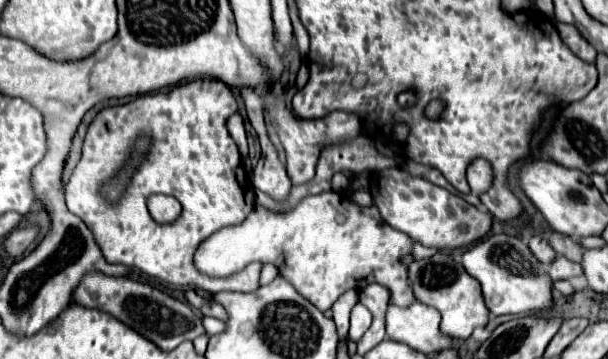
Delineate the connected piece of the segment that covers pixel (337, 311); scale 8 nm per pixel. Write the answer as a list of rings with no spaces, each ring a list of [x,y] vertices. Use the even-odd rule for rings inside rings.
[[[347,290],[335,304],[333,304],[333,322],[337,324],[337,334],[339,334],[339,342],[345,342],[347,338],[347,330],[349,330],[349,312],[353,308],[353,304],[359,300],[359,292],[357,290]]]

